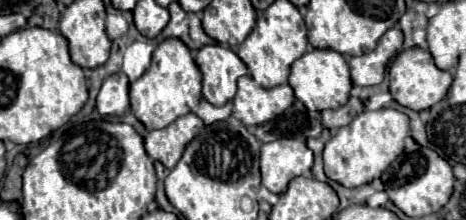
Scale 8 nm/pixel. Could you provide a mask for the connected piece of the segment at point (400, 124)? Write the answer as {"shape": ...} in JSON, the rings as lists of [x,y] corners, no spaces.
{"shape":[[[381,108],[375,112],[363,110],[359,116],[355,116],[351,124],[337,130],[337,134],[325,144],[323,150],[325,174],[347,188],[369,184],[371,180],[379,178],[389,168],[389,164],[403,152],[407,134],[409,134],[407,114],[395,108]]]}

